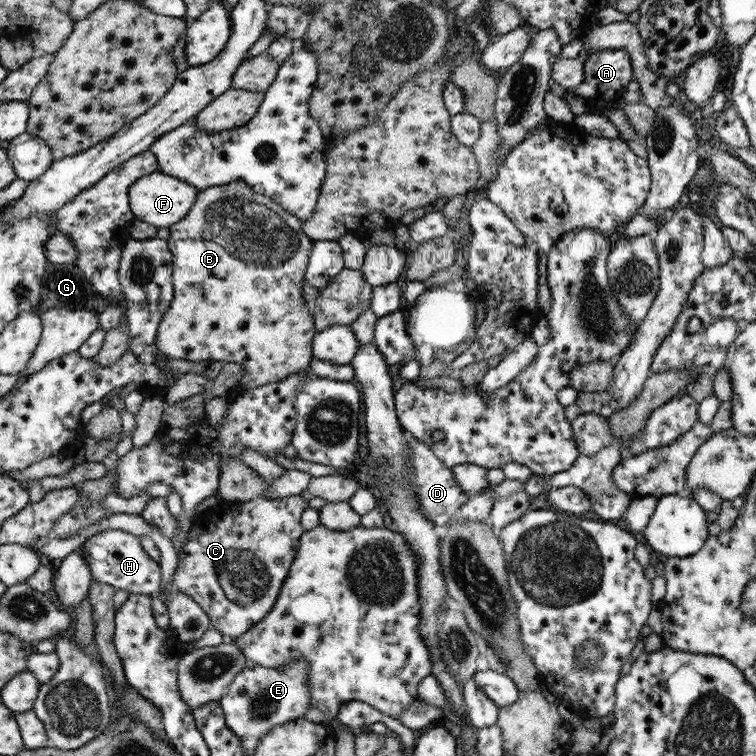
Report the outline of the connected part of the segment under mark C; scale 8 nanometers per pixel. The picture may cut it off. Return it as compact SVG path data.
M279 495L276 499L260 497L242 504L221 504L208 522L194 521L184 548L177 554L172 585L190 595L202 607L210 617L211 627L219 630L224 638L240 638L269 616L292 566L292 558L297 554L302 536L302 508L308 508L302 495Z

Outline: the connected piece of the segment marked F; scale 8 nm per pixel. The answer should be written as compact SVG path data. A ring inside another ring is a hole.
M158 170L138 178L128 190L128 199L130 199L131 211L136 218L157 229L170 228L188 216L193 205L197 202L199 192L198 187Z

